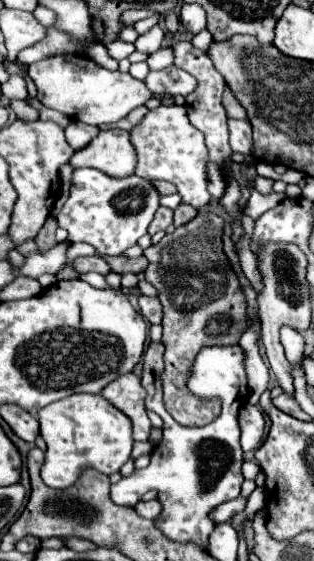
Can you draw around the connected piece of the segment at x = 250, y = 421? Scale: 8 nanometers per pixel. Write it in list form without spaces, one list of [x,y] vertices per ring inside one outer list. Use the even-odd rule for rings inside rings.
[[[245,404],[239,412],[239,426],[241,426],[243,452],[259,448],[265,434],[265,416],[261,408],[253,404]]]

